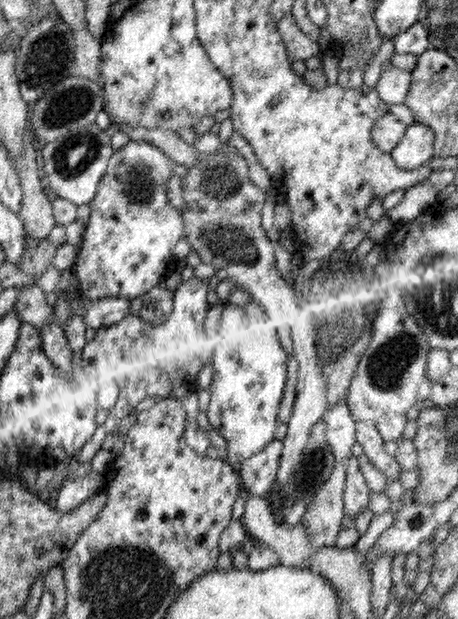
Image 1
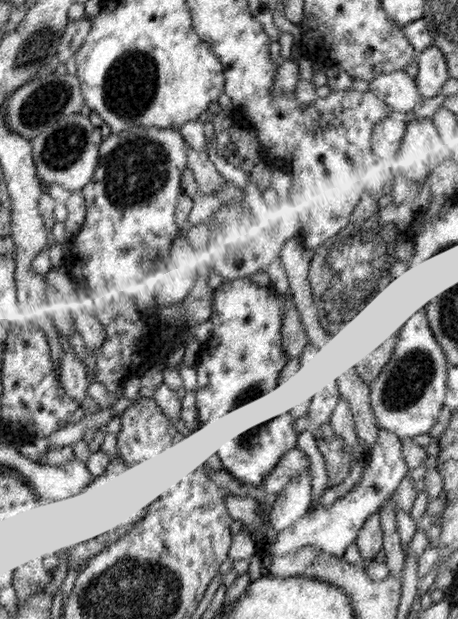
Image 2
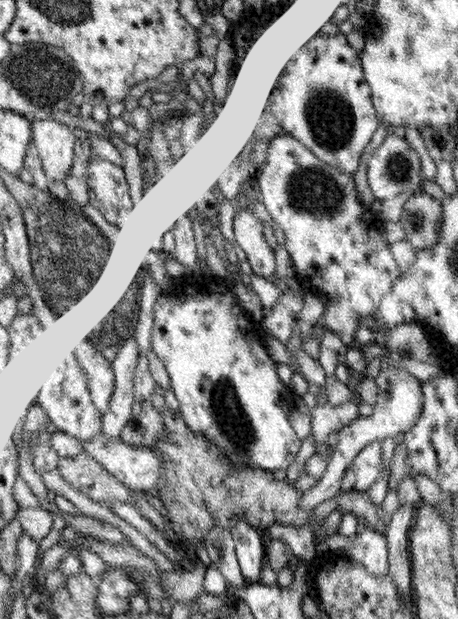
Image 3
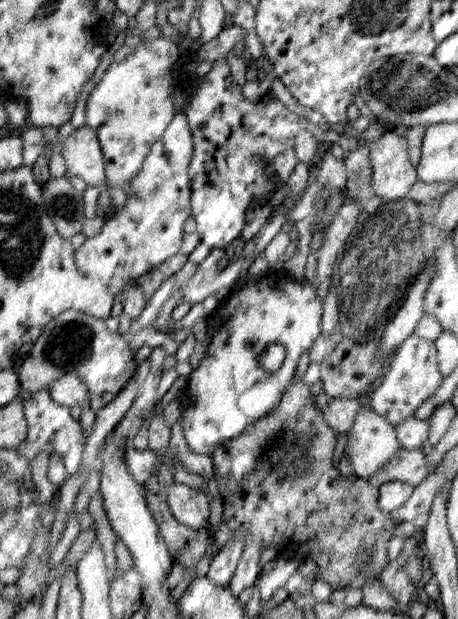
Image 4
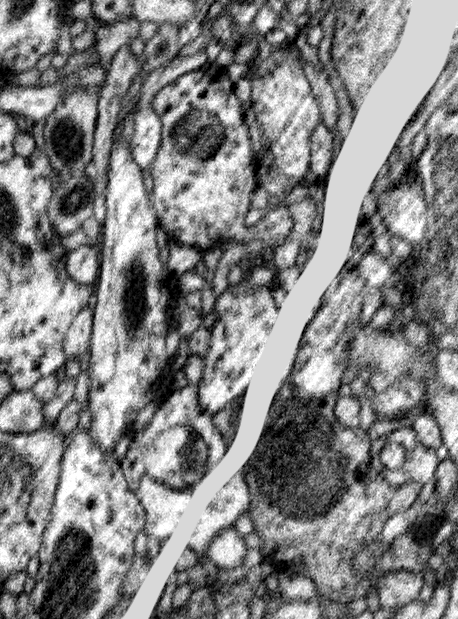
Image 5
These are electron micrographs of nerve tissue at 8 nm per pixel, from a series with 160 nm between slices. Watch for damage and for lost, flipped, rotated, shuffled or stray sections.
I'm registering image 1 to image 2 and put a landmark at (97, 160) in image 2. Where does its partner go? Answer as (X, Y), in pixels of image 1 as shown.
(104, 173)

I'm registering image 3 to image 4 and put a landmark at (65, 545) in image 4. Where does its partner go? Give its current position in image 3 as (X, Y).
(404, 553)

